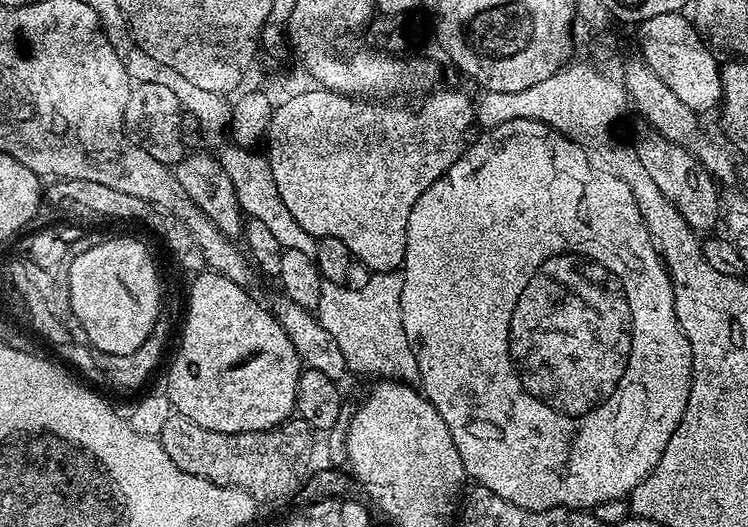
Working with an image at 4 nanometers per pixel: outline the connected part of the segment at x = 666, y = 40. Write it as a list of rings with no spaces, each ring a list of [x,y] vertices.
[[[683,11],[657,14],[655,18],[639,21],[640,52],[643,62],[666,82],[666,87],[674,93],[690,110],[698,114],[712,112],[721,107],[724,91],[720,85],[720,68],[712,57],[710,49],[704,45],[705,37],[691,19],[684,17]]]

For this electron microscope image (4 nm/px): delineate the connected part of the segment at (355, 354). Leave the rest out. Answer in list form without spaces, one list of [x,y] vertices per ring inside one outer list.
[[[373,272],[370,282],[362,286],[362,290],[354,290],[342,284],[322,283],[322,294],[318,298],[318,306],[314,315],[322,327],[338,342],[338,350],[346,358],[349,369],[353,373],[361,372],[364,376],[376,376],[380,380],[399,380],[416,382],[420,379],[418,362],[412,349],[412,343],[406,338],[406,330],[402,330],[402,310],[400,295],[402,294],[403,275],[395,272]]]

